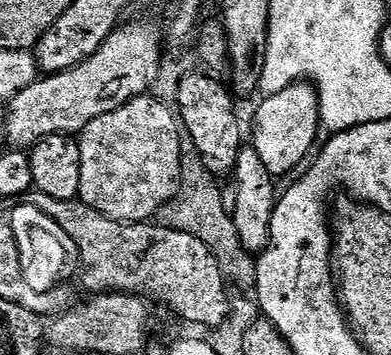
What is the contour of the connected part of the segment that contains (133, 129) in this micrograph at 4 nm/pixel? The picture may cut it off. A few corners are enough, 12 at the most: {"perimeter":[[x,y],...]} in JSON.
{"perimeter":[[143,95],[82,130],[83,205],[146,223],[182,183],[175,110]]}

